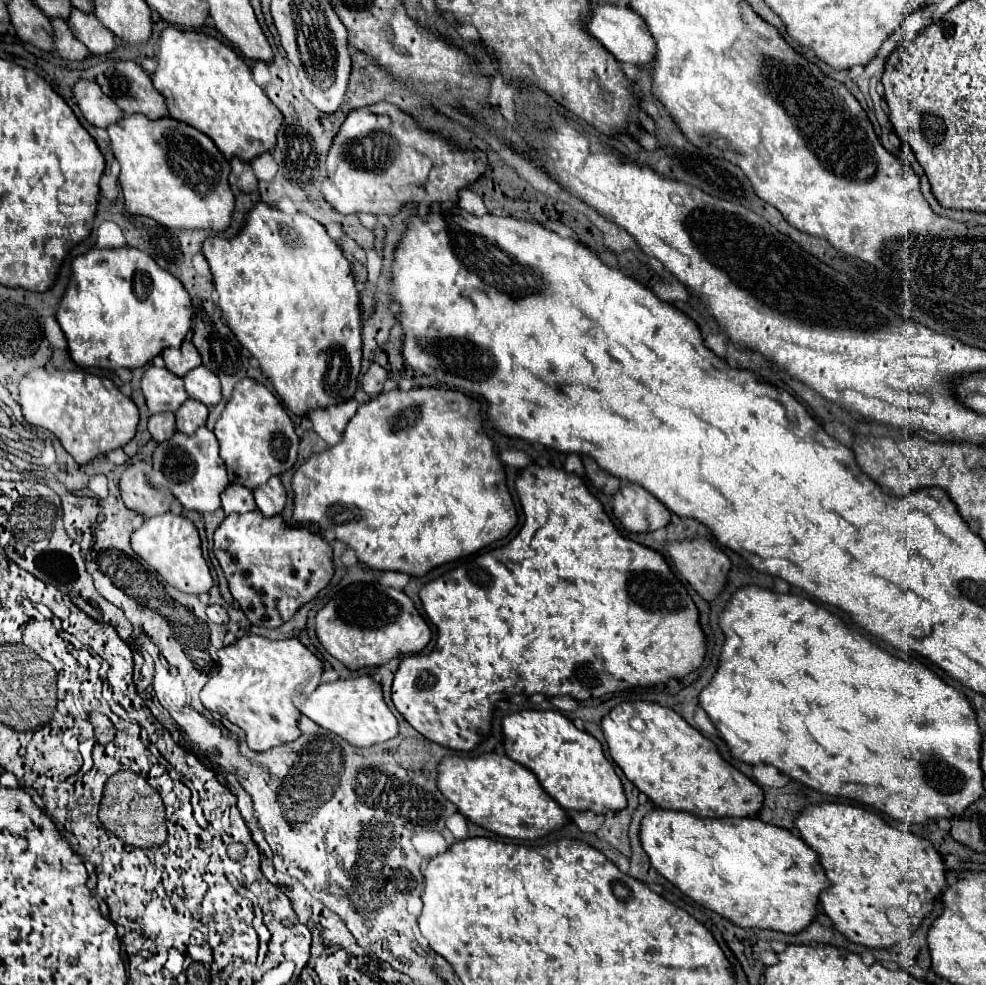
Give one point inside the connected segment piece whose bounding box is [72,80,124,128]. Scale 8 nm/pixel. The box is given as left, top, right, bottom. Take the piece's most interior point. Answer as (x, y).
(98, 109)

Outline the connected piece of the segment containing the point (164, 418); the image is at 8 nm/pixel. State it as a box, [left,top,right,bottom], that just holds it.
[148,412,176,442]

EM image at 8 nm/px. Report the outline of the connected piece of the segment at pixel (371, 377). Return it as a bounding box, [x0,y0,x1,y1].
[362,364,388,396]

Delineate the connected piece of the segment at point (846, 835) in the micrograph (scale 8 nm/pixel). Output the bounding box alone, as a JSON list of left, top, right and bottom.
[794,802,944,948]

